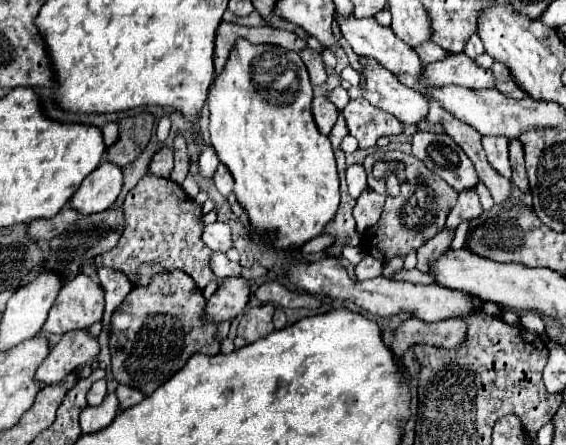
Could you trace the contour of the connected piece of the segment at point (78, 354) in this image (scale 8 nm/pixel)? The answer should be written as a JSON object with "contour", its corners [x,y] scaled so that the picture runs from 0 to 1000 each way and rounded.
{"contour":[[[154,737],[115,746],[115,755],[108,755],[108,764],[97,773],[97,782],[90,782],[87,800],[76,809],[62,845],[76,863],[108,858],[133,827],[171,809],[171,796],[175,764]]]}

